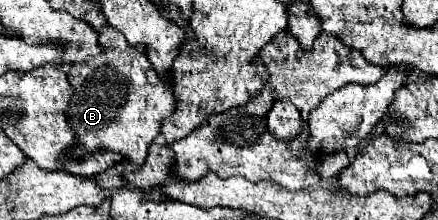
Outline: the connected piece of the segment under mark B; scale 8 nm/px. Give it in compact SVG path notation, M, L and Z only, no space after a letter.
M113 27L99 31L99 45L101 53L97 57L85 63L73 63L67 71L67 79L73 87L67 115L77 141L65 155L69 155L69 159L79 159L95 151L115 151L123 155L125 159L117 165L89 177L101 189L121 189L127 187L123 179L125 169L139 169L145 163L147 149L157 137L161 123L175 111L175 99L173 87L157 77L145 55L145 47L129 45Z

